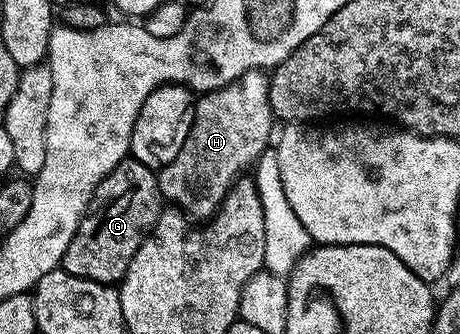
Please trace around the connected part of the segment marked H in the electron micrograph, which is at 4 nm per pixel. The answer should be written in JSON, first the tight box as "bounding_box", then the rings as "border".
{"bounding_box":[158,71,274,219],"border":[[[253,71],[250,73],[243,73],[236,81],[231,81],[226,87],[216,89],[213,93],[203,94],[195,102],[192,111],[192,126],[186,135],[186,143],[182,143],[182,151],[178,151],[178,155],[174,155],[174,159],[169,165],[165,165],[163,169],[159,170],[158,180],[160,182],[160,195],[165,202],[171,203],[175,208],[179,209],[181,213],[187,215],[189,218],[204,217],[200,219],[211,219],[217,211],[220,210],[220,204],[226,199],[226,195],[232,190],[232,185],[238,178],[245,176],[248,168],[259,159],[264,153],[264,148],[269,145],[274,137],[274,129],[272,133],[272,125],[274,126],[274,118],[272,115],[272,108],[270,107],[270,99],[268,98],[268,79],[269,74],[264,71]]]}

